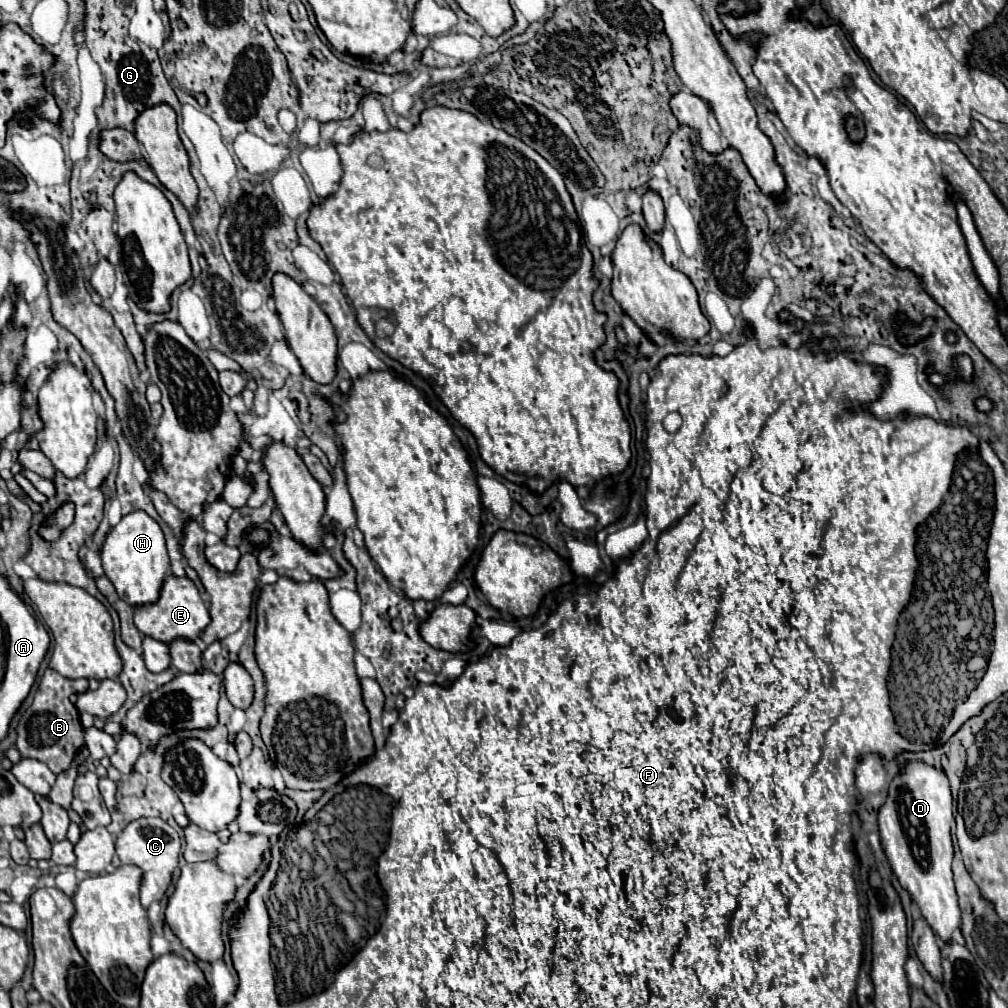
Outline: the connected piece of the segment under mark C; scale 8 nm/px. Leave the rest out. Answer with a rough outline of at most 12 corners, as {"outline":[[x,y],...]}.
{"outline":[[162,819],[132,821],[116,839],[144,871],[140,899],[160,901],[178,867],[180,835]]}

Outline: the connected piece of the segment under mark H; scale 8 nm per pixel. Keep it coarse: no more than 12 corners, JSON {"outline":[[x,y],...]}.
{"outline":[[148,513],[122,517],[100,553],[132,607],[158,601],[170,559]]}

